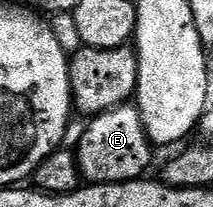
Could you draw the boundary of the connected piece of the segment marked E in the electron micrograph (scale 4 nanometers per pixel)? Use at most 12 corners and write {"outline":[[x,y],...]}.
{"outline":[[137,105],[91,117],[78,142],[87,183],[136,182],[152,143]]}

